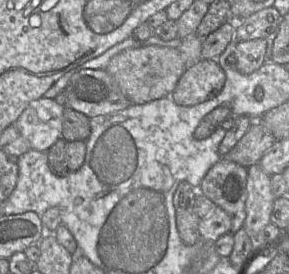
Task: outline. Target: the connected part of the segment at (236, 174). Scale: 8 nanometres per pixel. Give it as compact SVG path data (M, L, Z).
M221 158L204 176L199 193L221 207L231 218L231 232L243 227L246 218L247 168Z

